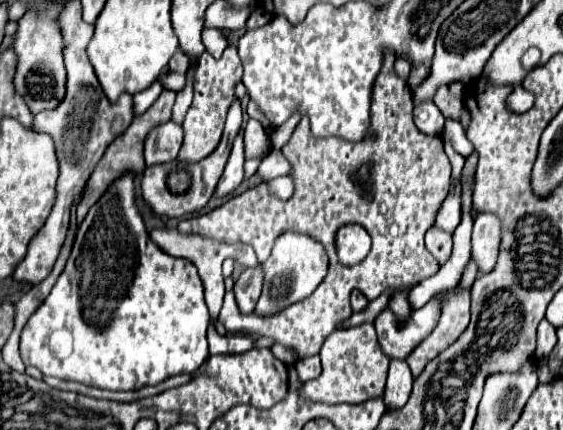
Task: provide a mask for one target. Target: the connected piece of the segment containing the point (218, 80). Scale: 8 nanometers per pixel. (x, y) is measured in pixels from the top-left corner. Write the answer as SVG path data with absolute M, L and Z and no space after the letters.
M230 44L222 58L216 60L208 52L202 52L198 56L196 68L194 68L194 100L190 110L186 112L186 118L182 122L184 126L184 144L178 154L178 160L182 162L198 162L212 154L222 138L224 120L230 104L234 102L234 88L242 80L242 62L238 58L238 50L234 44Z

